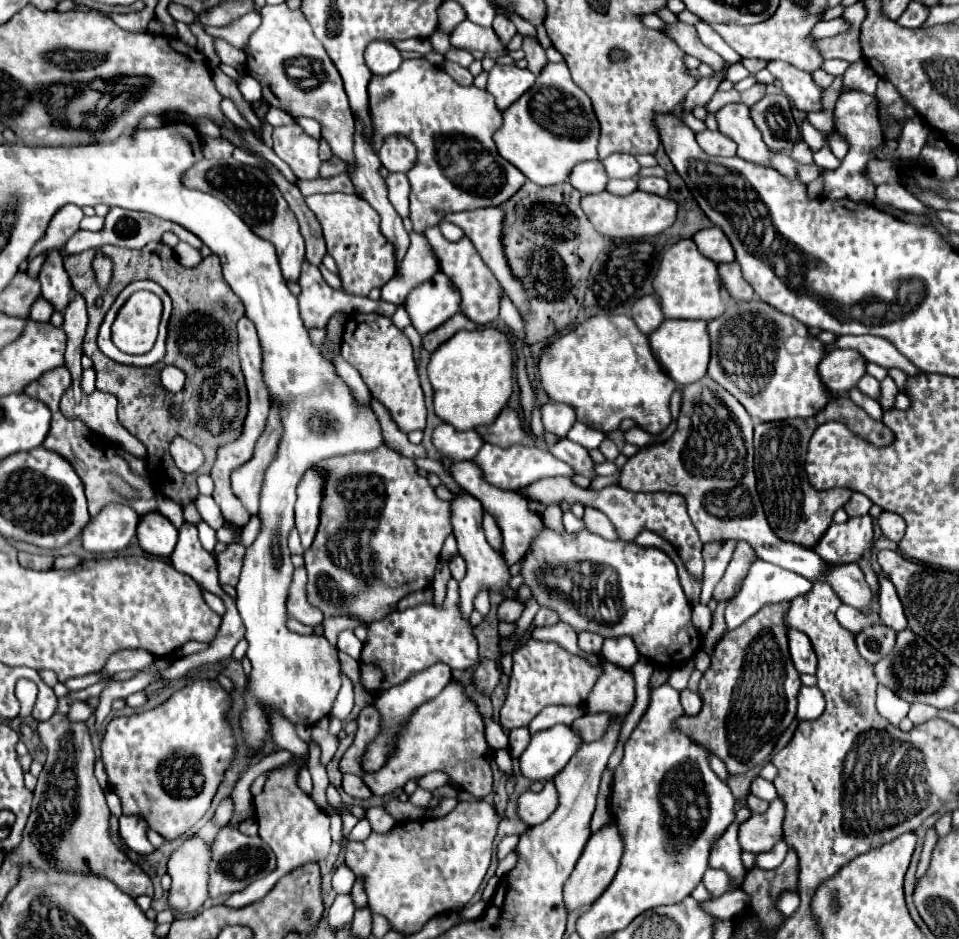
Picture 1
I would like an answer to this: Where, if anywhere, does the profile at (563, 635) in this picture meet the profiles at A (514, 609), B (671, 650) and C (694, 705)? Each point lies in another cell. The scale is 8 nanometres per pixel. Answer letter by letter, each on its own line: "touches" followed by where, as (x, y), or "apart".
A: apart
B: touches (568, 625)
C: apart

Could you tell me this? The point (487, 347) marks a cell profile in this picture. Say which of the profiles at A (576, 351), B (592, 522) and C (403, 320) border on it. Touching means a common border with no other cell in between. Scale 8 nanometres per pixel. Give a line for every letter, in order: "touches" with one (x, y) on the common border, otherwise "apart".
A: apart
B: apart
C: apart

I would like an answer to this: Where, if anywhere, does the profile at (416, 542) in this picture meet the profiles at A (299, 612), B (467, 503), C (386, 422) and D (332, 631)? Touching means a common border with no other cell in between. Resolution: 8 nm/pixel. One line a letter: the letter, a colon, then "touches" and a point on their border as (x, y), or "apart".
A: touches (306, 596)
B: touches (450, 518)
C: touches (397, 452)
D: touches (349, 616)

